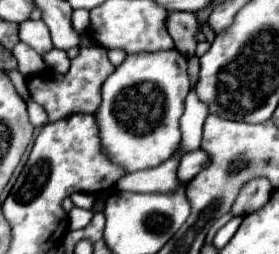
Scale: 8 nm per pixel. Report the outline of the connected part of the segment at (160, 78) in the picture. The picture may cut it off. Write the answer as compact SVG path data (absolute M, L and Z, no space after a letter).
M178 49L158 53L136 53L128 55L120 67L102 85L102 105L96 111L104 153L128 173L152 169L168 161L180 151L180 117L184 113L184 99L190 91L188 59Z

